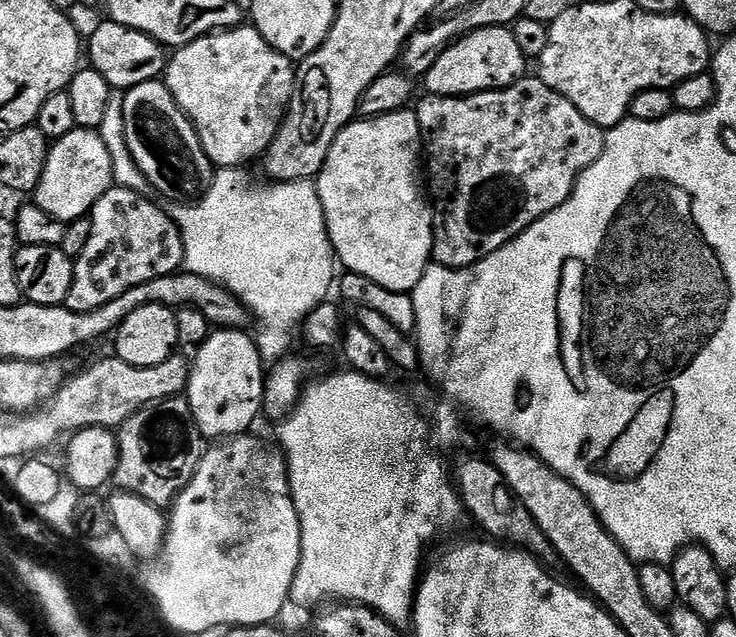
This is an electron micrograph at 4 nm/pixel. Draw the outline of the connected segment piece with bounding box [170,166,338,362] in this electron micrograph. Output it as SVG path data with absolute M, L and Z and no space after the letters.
M244 166L219 169L199 200L173 207L176 209L171 209L170 215L182 234L183 271L219 284L243 302L249 313L260 319L260 333L254 336L260 357L266 362L275 362L289 355L292 336L288 332L295 328L297 331L303 320L329 299L328 287L331 284L333 287L338 261L332 251L315 183L312 180L282 180L256 184L248 171Z

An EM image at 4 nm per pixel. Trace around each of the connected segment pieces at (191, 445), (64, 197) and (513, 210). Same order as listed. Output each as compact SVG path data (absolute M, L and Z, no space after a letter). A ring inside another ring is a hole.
M187 399L163 400L147 404L118 429L120 453L114 484L119 491L138 494L146 502L161 510L171 509L180 491L192 481L200 459L206 451L206 441L201 436L192 417Z
M76 128L49 147L46 166L34 193L34 203L50 218L71 222L83 220L92 207L114 186L110 150L94 128Z
M521 78L508 88L498 88L491 92L475 92L473 96L433 96L425 95L425 100L414 108L420 127L420 143L422 156L426 161L426 172L432 175L432 188L430 184L430 196L434 201L434 215L432 217L432 260L443 268L468 268L477 264L483 256L489 256L494 250L498 250L503 244L510 243L515 236L520 236L538 218L542 218L550 210L562 206L570 198L574 190L576 180L594 163L604 149L605 129L598 127L590 118L586 118L562 94L555 92L550 86L546 86L539 78Z

